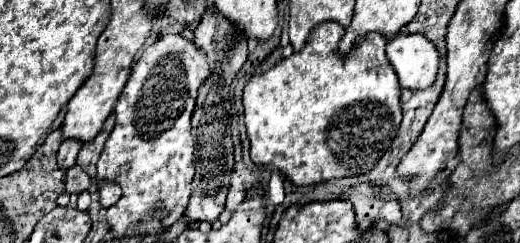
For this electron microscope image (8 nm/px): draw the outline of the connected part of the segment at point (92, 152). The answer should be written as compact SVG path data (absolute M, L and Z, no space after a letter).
M111 114L111 116L105 120L101 132L99 132L91 142L85 142L85 144L81 146L81 150L79 150L77 166L81 166L91 178L95 178L95 164L97 164L97 158L99 158L99 154L101 154L101 148L103 148L107 136L111 134L113 126L115 126L115 114Z

